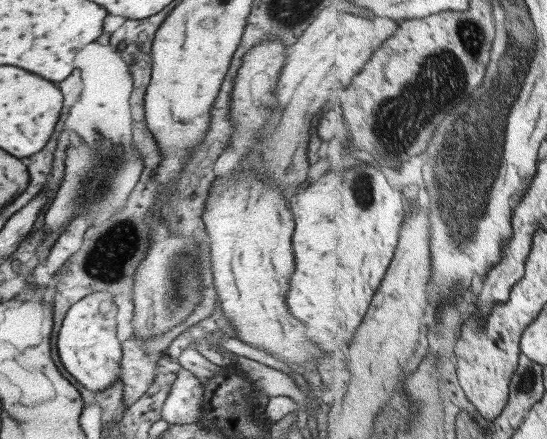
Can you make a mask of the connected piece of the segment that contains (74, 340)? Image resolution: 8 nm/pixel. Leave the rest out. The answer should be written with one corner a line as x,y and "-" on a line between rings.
96,291
70,306
63,319
60,331
58,331
58,339
56,339
58,357
64,365
64,369
88,391
102,391
118,379
117,369
122,358
121,343
118,337
118,313
119,307
116,307
116,302
112,299
111,293

